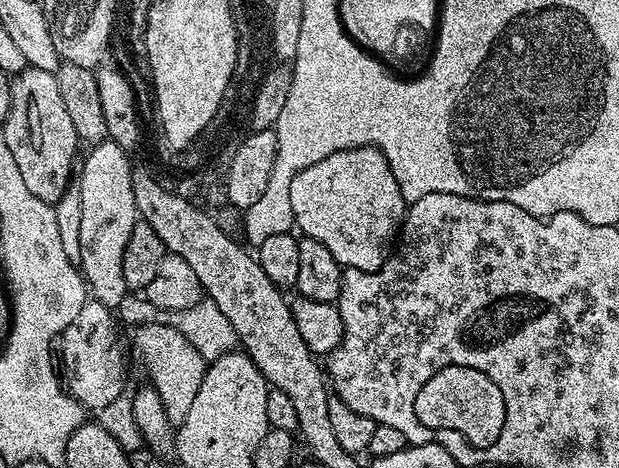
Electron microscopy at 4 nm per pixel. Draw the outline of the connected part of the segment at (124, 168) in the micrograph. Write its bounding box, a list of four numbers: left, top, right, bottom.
[78,140,138,310]

